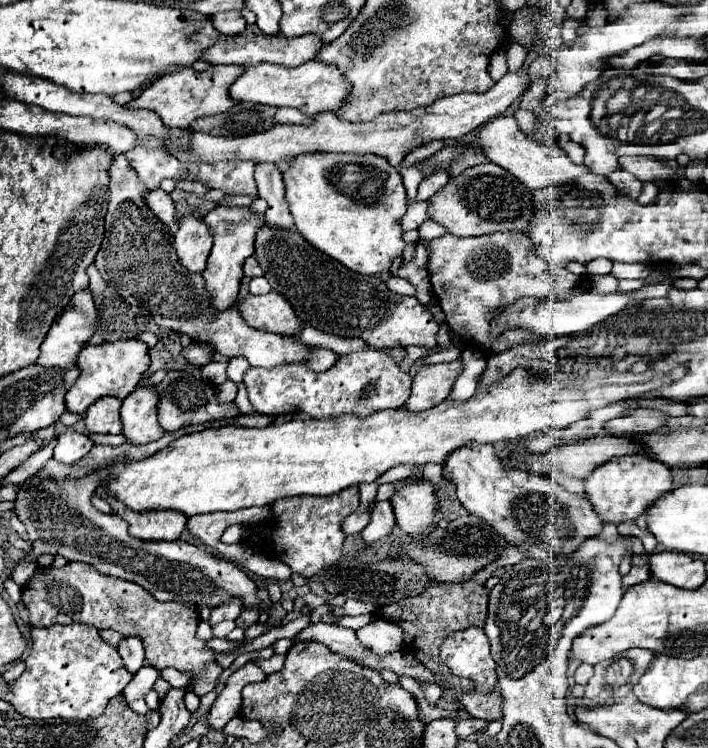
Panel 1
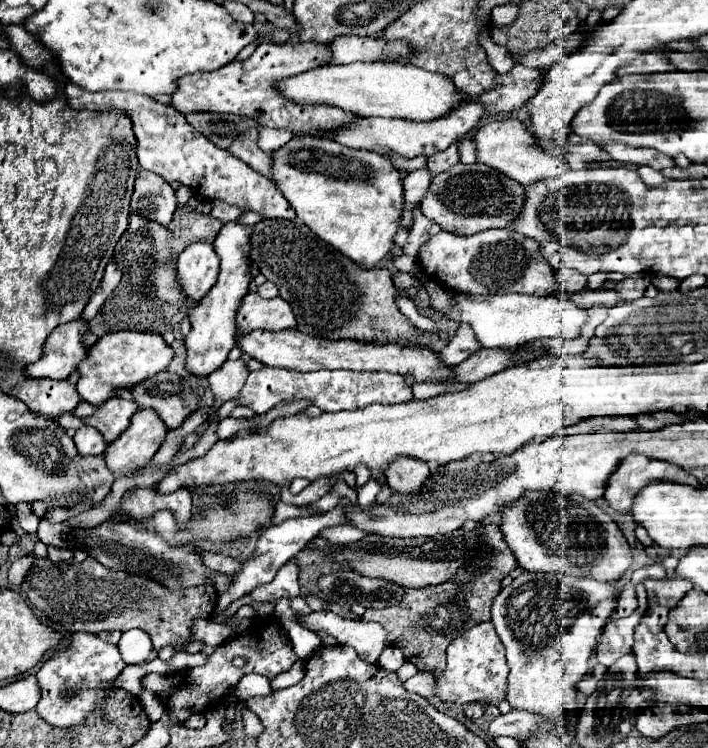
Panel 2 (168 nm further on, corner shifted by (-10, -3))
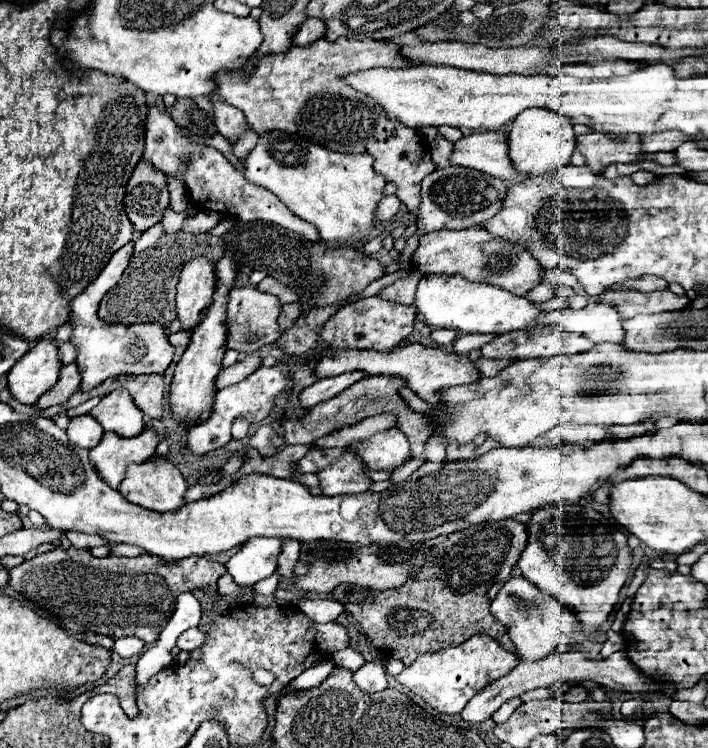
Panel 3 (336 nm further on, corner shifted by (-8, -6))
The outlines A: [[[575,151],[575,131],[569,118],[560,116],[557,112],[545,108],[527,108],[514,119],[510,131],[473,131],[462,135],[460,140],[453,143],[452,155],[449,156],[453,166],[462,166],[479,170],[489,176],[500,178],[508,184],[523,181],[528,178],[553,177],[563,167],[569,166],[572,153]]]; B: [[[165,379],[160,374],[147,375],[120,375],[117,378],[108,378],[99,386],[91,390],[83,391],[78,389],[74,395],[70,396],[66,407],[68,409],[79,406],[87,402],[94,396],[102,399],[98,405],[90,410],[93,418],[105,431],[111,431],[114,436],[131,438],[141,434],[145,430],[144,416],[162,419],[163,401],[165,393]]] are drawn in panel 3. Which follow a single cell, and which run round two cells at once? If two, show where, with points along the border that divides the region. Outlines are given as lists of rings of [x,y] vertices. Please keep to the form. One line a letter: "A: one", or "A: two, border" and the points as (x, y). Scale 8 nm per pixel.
A: two, border (506, 132), (507, 156), (511, 165), (525, 176)
B: two, border (102, 397), (112, 389), (122, 386), (128, 392), (135, 405), (145, 415)

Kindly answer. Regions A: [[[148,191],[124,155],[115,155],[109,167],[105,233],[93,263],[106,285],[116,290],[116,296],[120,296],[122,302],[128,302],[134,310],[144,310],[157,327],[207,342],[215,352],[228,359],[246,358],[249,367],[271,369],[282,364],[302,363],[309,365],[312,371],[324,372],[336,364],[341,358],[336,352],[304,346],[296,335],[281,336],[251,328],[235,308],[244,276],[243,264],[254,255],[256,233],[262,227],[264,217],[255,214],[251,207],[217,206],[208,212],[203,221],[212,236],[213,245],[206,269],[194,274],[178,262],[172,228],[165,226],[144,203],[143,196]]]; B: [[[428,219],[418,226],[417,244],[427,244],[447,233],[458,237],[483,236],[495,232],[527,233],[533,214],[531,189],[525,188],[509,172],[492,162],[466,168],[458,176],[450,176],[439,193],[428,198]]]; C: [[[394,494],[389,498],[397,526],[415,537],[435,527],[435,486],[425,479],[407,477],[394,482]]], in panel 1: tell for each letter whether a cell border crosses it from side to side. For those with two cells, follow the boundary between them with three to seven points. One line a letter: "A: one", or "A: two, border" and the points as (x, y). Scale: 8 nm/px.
A: two, border (202, 273), (204, 290), (211, 305), (216, 310), (234, 306)
B: two, border (429, 219), (436, 221), (448, 232)
C: one

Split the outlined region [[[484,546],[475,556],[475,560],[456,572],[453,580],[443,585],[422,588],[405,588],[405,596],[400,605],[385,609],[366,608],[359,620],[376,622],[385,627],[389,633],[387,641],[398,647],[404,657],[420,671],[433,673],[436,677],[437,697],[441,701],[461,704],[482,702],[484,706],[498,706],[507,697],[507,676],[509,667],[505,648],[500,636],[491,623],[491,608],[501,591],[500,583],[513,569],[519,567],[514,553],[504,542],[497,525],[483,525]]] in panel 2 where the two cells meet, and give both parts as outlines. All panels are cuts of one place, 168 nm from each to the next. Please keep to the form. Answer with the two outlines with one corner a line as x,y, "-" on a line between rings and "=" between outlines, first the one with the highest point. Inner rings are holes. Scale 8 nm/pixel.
483,525
484,546
481,552
475,556
475,560
465,568
456,572
453,580
443,585
428,586
422,588
405,588
405,596
400,605
385,609
366,608
364,615
359,620
376,622
385,627
389,633
387,641
398,647
404,653
404,657
413,663
420,671
433,673
437,678
446,670
447,647
455,637
462,635
465,631
483,622
491,622
491,608
501,591
500,583
513,569
519,567
514,553
504,542
504,538
497,525
=
479,623
449,643
446,670
436,678
437,697
462,706
476,702
482,702
484,706
498,706
507,697
508,672
505,648
494,624

